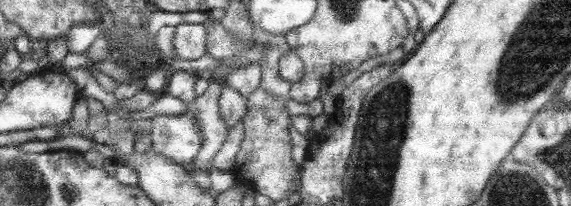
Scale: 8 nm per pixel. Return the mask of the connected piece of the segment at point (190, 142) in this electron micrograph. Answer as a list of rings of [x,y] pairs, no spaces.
[[[192,111],[181,115],[157,115],[148,121],[152,126],[152,146],[157,154],[172,160],[175,164],[191,164],[198,158],[204,146],[204,136]]]

